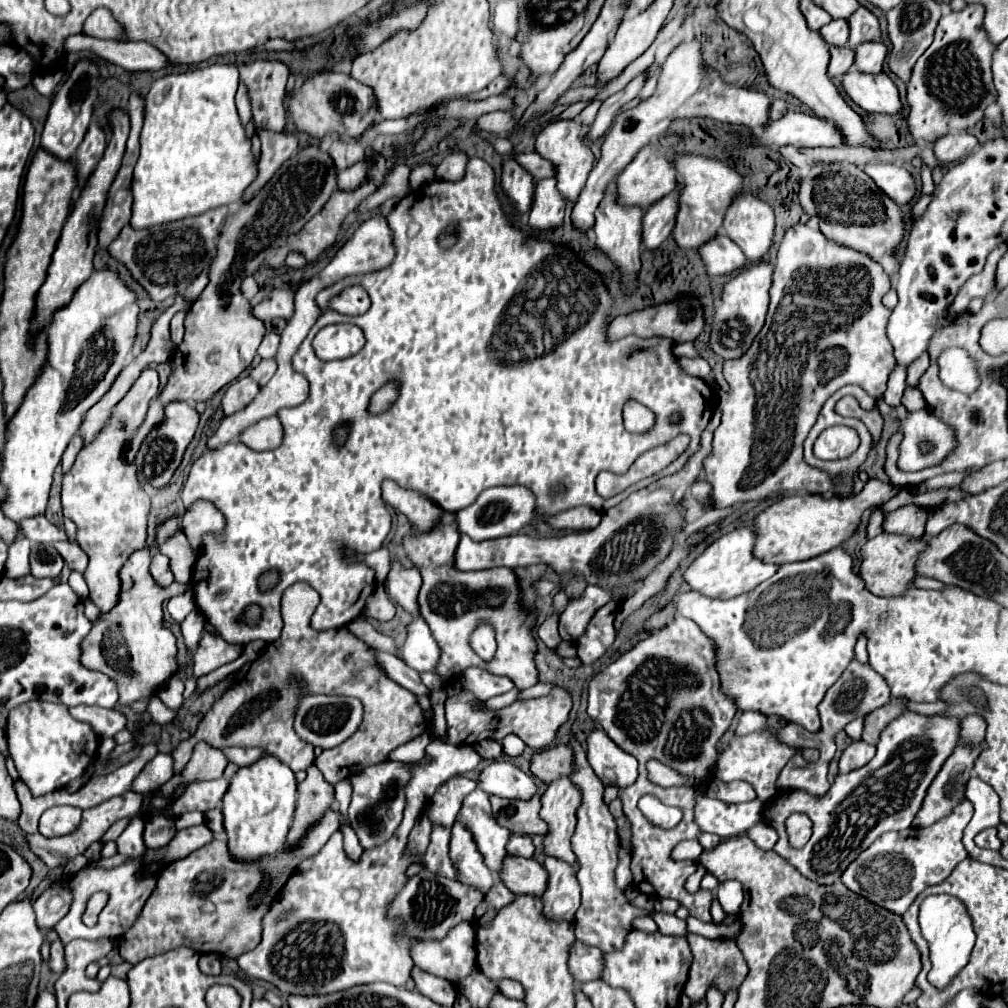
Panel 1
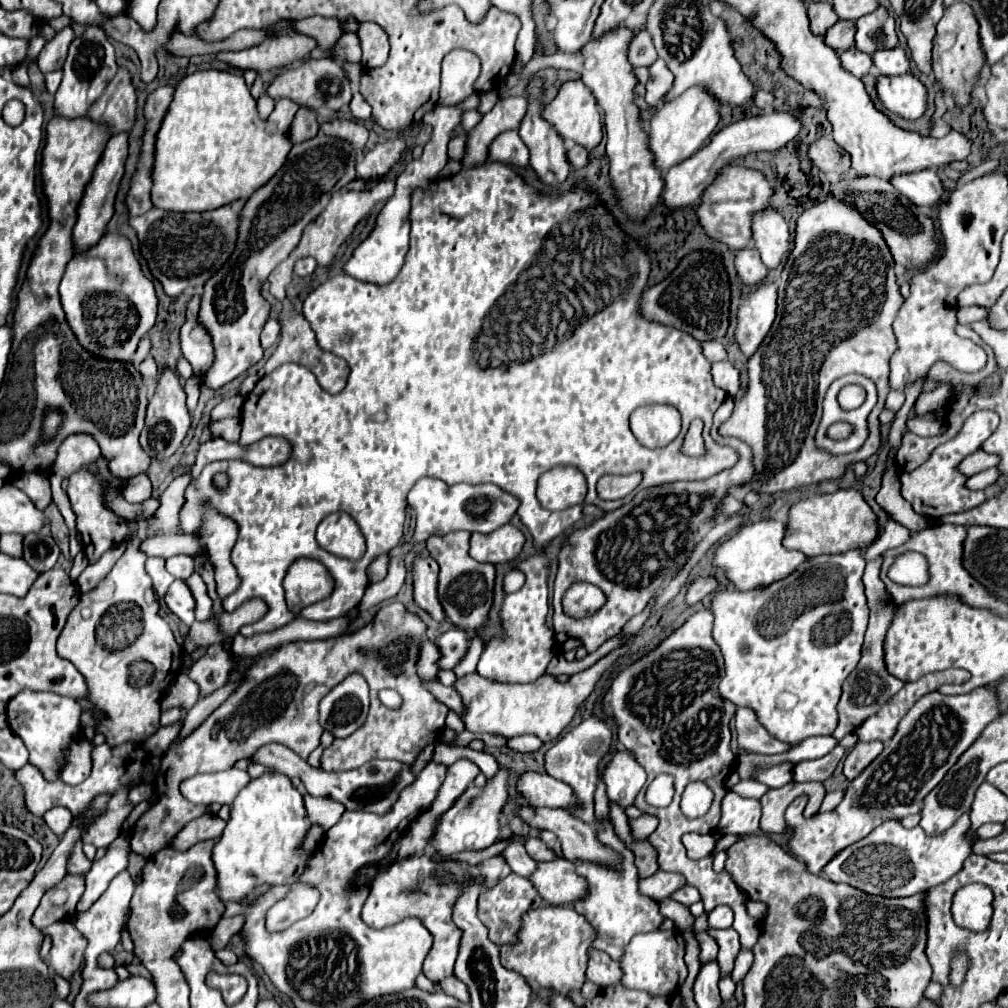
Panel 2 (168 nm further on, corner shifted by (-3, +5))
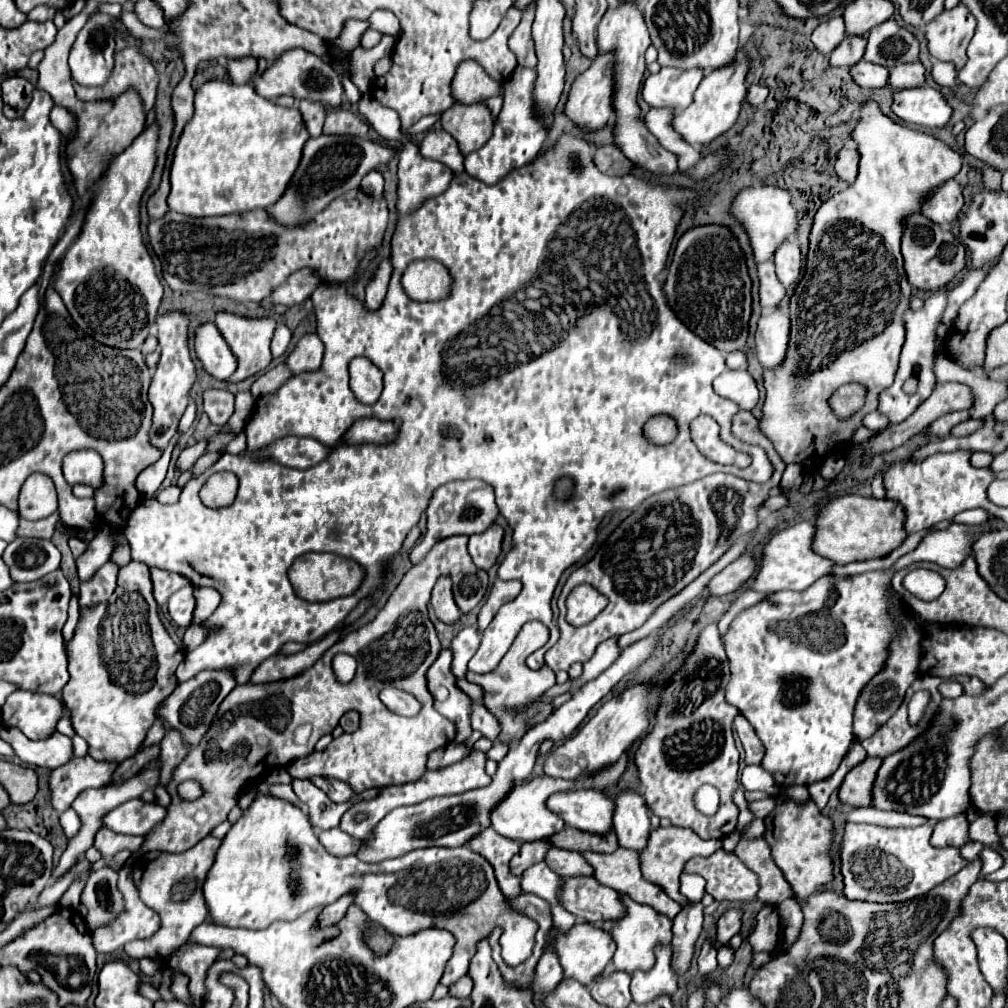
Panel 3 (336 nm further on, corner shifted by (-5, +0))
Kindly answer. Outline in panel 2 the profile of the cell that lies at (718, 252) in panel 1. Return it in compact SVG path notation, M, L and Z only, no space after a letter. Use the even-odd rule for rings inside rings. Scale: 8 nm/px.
M749 246L735 254L735 268L747 286L763 284L769 274L769 268L765 268L765 264L761 262L755 246Z

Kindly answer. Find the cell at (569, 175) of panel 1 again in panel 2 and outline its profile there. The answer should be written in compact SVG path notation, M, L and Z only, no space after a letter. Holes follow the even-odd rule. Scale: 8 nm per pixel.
M569 80L569 82L565 82L559 88L559 94L555 96L555 100L551 104L547 104L543 108L543 112L545 112L543 118L553 122L555 130L565 140L581 144L587 150L593 150L601 142L601 138L603 138L603 122L601 122L601 114L597 110L597 100L589 92L589 88L583 84L583 80Z

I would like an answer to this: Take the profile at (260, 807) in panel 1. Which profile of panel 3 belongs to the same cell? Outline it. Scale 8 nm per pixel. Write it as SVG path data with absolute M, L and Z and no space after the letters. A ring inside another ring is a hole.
M257 795L247 807L247 811L243 811L241 819L229 829L229 833L221 841L221 847L215 855L215 863L209 869L203 887L211 921L215 921L217 925L247 929L265 929L271 921L277 919L293 921L315 905L329 905L337 901L343 893L353 893L355 905L359 905L373 923L381 925L395 937L411 935L427 927L451 931L455 937L455 945L441 977L441 985L447 987L467 973L471 953L475 953L475 943L479 941L479 937L487 937L491 927L495 925L501 925L505 931L506 945L512 945L508 946L508 954L504 954L504 961L509 966L514 967L530 956L535 944L537 923L529 917L509 913L509 909L503 907L503 895L495 881L491 865L483 861L483 857L479 857L477 853L473 853L469 847L417 849L403 857L387 859L375 865L363 863L355 855L333 857L319 843L315 829L309 825L307 813L297 805L273 795Z

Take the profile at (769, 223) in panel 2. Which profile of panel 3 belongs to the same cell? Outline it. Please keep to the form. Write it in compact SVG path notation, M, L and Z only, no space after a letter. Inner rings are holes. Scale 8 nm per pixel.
M791 239L783 241L779 245L779 249L775 251L773 263L775 263L775 271L777 271L779 281L785 287L795 285L801 277L801 251L799 251L797 241L791 241Z

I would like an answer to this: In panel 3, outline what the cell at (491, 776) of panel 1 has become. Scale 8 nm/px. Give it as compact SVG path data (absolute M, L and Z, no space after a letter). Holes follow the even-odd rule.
M577 789L553 793L547 799L547 809L559 815L567 827L605 833L611 829L613 801L605 797L599 789Z

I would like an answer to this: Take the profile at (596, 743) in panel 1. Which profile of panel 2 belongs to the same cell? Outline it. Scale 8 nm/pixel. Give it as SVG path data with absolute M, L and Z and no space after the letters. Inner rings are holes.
M617 752L603 772L609 802L619 804L623 810L635 804L639 790L645 784L645 770L629 752Z

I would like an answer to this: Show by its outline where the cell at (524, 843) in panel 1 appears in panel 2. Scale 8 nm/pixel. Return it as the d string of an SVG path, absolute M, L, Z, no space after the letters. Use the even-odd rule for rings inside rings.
M527 836L525 848L537 862L551 862L557 858L557 854L551 852L551 848L545 842L541 842L537 836Z

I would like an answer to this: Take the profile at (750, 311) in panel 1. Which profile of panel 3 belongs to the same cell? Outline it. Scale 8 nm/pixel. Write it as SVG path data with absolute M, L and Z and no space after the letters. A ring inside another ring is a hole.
M777 307L773 313L761 315L755 331L755 351L763 367L771 369L783 361L789 337L789 313Z

